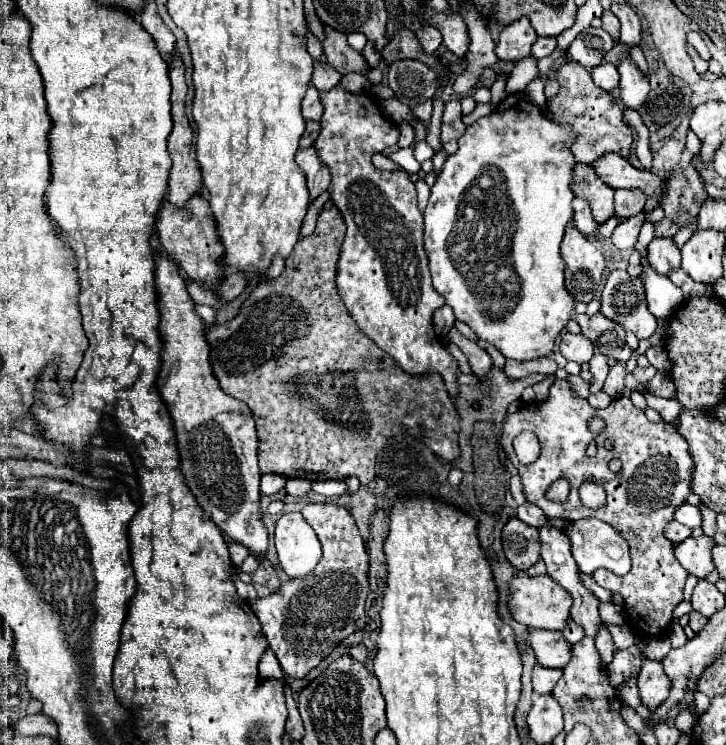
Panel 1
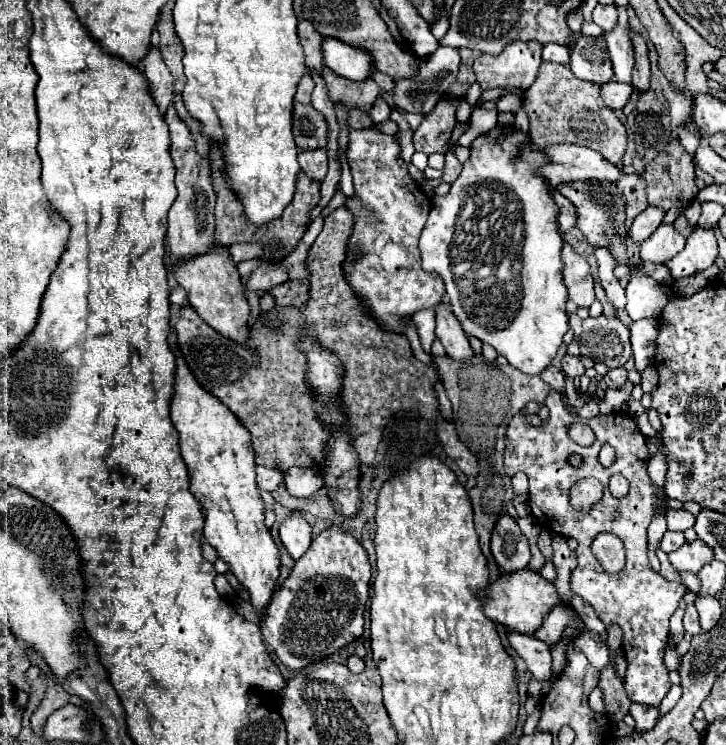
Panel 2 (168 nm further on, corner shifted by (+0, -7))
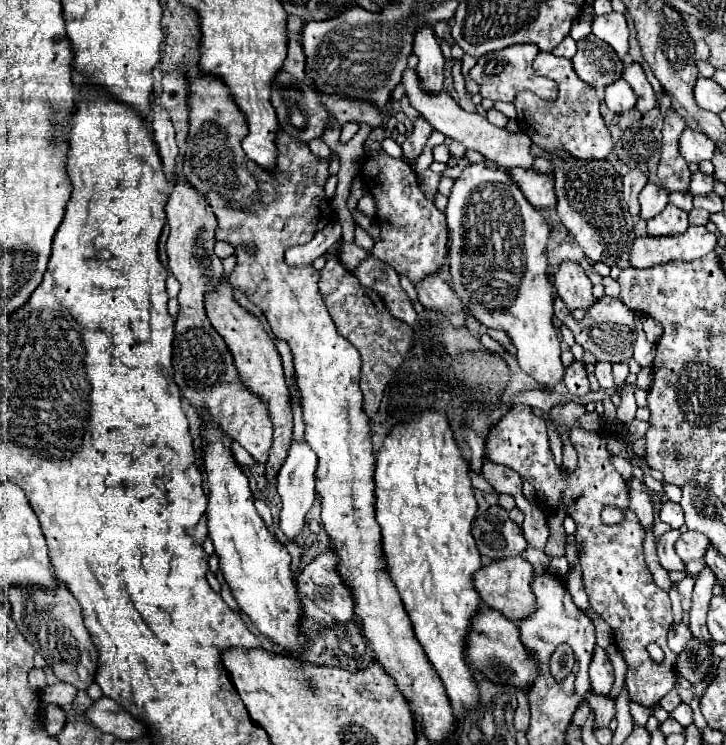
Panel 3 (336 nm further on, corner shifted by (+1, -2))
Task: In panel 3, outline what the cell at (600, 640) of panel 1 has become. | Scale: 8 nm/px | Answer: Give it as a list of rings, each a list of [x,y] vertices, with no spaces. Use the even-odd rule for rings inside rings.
[[[587,695],[591,709],[595,713],[595,725],[607,727],[609,721],[615,717],[615,699],[609,695]]]

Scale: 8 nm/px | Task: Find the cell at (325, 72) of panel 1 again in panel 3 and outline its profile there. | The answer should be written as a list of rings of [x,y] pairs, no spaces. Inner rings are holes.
[[[313,139],[313,141],[309,141],[309,149],[311,149],[311,153],[317,155],[319,159],[327,159],[329,153],[331,153],[331,149],[323,143],[323,139]]]

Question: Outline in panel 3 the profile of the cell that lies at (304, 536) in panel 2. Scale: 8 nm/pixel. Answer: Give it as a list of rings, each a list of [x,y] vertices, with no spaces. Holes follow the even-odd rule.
[[[291,443],[291,451],[277,473],[277,491],[281,495],[281,517],[279,517],[279,529],[289,537],[295,539],[301,535],[305,525],[305,515],[311,509],[315,501],[315,469],[317,469],[317,455],[311,451],[307,443]]]

